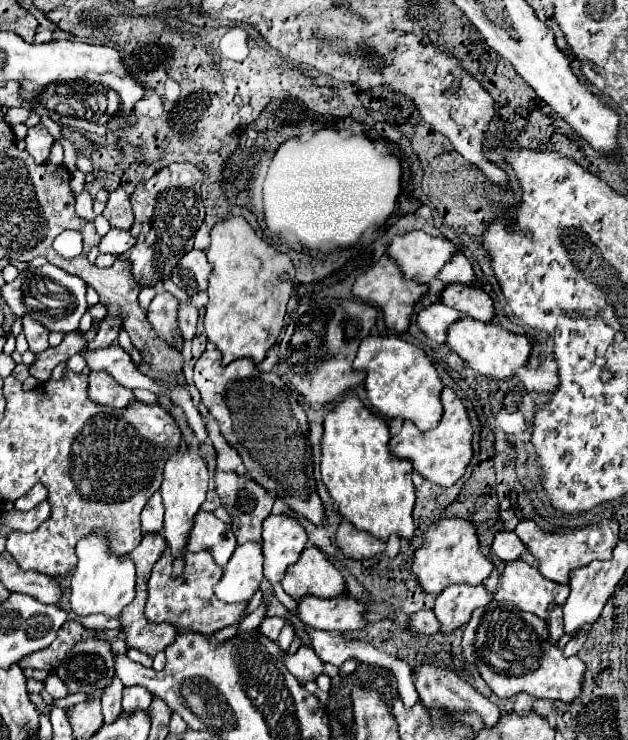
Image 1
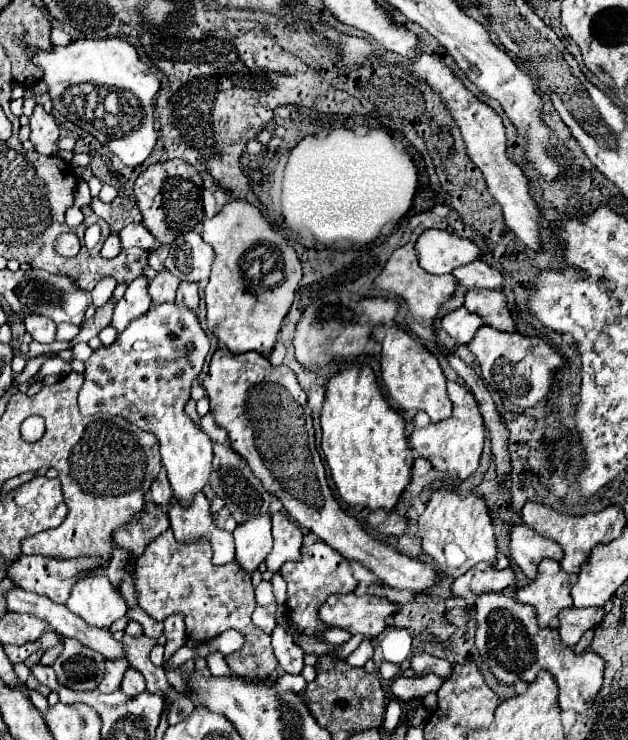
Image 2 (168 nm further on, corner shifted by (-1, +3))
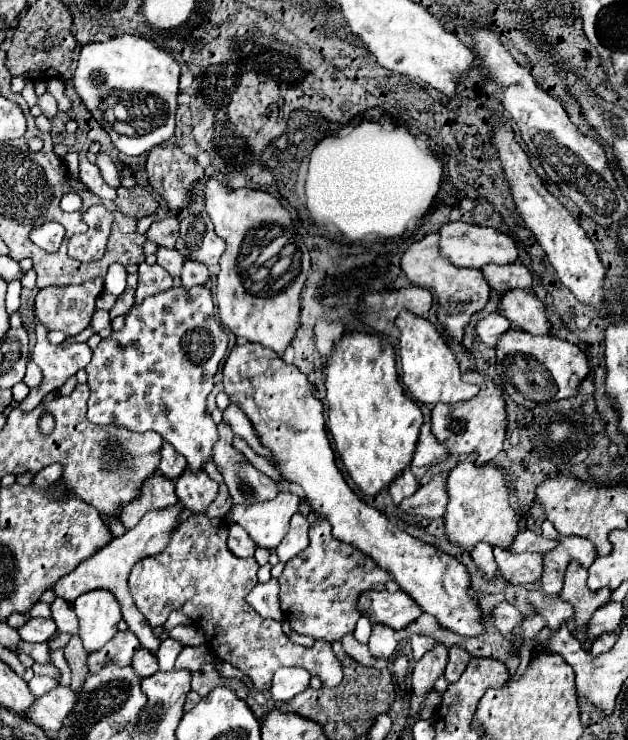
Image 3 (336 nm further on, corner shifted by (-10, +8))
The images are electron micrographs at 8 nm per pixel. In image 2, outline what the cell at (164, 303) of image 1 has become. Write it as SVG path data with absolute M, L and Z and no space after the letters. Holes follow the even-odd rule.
M168 270L158 272L158 276L150 282L150 296L154 304L164 304L164 302L174 302L176 296L176 288L178 288L180 280L170 274Z

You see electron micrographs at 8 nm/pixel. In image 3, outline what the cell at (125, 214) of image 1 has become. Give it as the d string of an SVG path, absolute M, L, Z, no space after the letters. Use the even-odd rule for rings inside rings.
M135 185L131 189L125 189L125 187L119 187L117 189L117 199L115 199L115 205L117 209L123 213L123 215L131 215L135 219L141 219L145 215L151 215L157 211L159 203L157 199L141 185Z

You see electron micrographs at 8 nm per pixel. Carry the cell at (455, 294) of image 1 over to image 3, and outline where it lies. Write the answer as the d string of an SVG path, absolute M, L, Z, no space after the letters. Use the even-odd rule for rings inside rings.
M513 289L501 297L499 313L507 317L517 329L533 335L549 335L551 323L547 319L543 303L531 291Z

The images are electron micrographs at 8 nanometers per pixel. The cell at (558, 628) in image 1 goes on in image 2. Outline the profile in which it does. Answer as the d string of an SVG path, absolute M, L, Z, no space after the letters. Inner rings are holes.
M564 608L564 612L558 614L562 644L572 648L588 628L602 622L602 616L602 608Z

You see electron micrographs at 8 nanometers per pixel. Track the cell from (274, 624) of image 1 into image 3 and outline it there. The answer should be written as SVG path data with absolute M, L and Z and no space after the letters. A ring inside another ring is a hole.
M269 579L267 583L257 583L257 587L247 595L247 603L261 615L275 621L281 621L283 613L279 607L279 583Z

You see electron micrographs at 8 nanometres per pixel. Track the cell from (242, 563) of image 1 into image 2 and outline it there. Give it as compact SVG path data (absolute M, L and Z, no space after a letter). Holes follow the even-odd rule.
M270 514L258 516L246 524L236 526L236 562L242 572L252 574L264 562L266 554L272 550L272 532L270 532Z

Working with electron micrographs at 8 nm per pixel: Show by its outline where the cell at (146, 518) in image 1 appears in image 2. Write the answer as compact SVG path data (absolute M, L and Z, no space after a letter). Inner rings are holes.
M162 468L162 472L156 476L156 480L152 482L152 488L150 488L150 502L158 504L158 506L168 506L170 500L172 500L172 490L170 490L170 484L168 484L168 478L166 478L166 472Z

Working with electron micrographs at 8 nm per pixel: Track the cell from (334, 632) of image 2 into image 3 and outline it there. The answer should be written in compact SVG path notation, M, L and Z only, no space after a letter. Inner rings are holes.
M362 615L358 620L356 627L353 631L354 637L361 643L367 644L372 632L372 627L368 617Z

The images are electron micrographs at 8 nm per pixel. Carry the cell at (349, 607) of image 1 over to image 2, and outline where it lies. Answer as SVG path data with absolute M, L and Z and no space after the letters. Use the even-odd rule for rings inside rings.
M334 594L318 610L320 620L328 628L348 630L354 626L354 634L374 638L384 632L386 618L394 614L396 606L386 598L378 596L356 596L356 594Z

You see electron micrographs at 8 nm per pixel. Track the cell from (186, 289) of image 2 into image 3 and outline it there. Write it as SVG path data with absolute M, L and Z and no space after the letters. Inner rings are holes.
M195 261L183 263L183 271L181 271L181 285L183 287L203 285L207 279L209 279L207 265L201 265L201 263L195 263Z

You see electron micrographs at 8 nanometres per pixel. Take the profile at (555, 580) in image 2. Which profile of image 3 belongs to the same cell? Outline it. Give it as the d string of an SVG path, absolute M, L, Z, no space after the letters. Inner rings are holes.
M571 561L565 573L565 585L561 591L561 599L569 601L575 607L573 631L585 633L593 611L603 607L603 603L611 601L611 589L603 587L601 591L589 591L587 571L581 567L581 563Z

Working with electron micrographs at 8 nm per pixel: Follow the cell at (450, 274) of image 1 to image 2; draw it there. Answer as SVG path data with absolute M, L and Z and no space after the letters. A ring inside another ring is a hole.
M474 260L470 264L464 264L462 268L454 268L454 274L458 284L466 288L500 288L502 286L502 274L482 260Z

